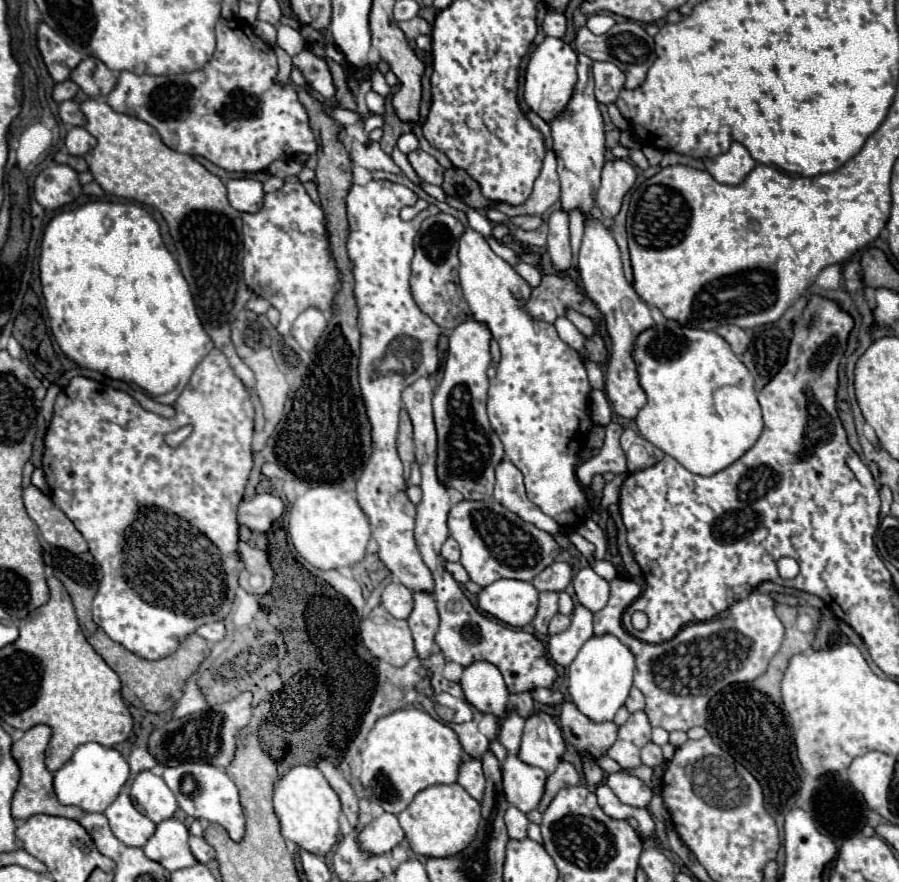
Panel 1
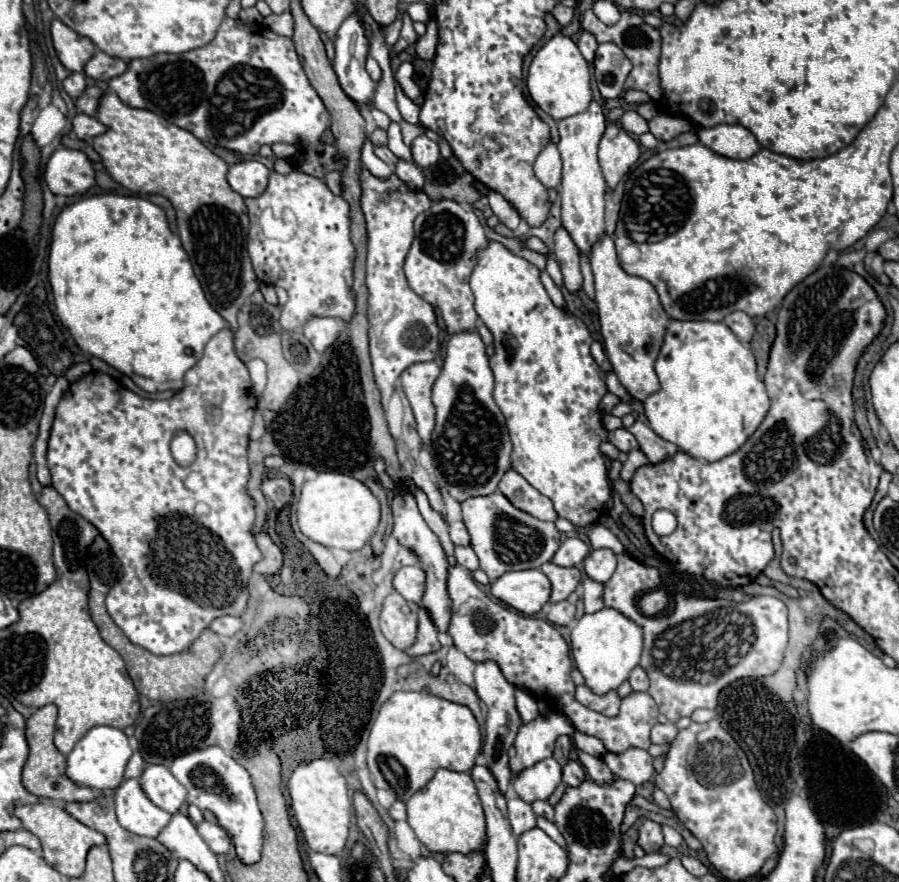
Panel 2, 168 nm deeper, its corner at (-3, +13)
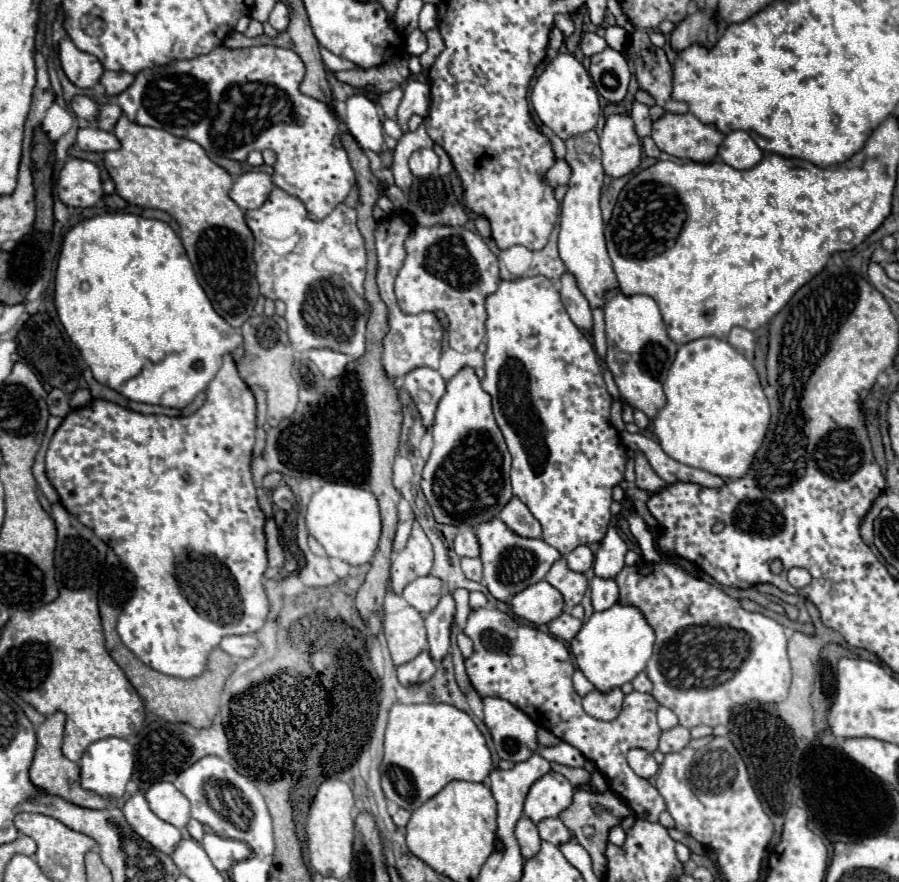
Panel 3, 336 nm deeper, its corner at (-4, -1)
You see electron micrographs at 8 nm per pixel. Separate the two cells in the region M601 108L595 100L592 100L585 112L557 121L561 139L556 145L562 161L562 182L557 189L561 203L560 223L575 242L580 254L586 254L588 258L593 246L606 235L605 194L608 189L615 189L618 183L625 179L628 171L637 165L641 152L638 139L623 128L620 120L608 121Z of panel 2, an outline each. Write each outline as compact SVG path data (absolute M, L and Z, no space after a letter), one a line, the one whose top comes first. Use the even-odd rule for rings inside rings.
M592 100L585 112L557 121L561 139L556 145L562 161L562 182L557 189L561 203L560 223L575 242L580 254L586 254L588 258L593 246L606 235L604 215L608 187L598 160L598 149L607 118L601 108Z
M620 120L606 121L599 142L598 160L608 189L615 189L625 179L628 171L637 165L640 152L640 142L623 128Z

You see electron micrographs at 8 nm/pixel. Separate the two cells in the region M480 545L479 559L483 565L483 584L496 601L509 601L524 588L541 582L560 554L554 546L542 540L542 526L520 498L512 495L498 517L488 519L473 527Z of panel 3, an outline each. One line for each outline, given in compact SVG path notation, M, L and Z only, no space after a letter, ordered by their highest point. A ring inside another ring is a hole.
M514 495L504 505L498 517L505 522L510 530L520 536L525 538L541 538L542 536L540 522L532 515L528 506Z
M500 517L481 522L473 529L480 545L479 559L483 565L483 584L496 601L507 602L524 588L544 580L550 568L563 556L542 538L525 538L516 534Z

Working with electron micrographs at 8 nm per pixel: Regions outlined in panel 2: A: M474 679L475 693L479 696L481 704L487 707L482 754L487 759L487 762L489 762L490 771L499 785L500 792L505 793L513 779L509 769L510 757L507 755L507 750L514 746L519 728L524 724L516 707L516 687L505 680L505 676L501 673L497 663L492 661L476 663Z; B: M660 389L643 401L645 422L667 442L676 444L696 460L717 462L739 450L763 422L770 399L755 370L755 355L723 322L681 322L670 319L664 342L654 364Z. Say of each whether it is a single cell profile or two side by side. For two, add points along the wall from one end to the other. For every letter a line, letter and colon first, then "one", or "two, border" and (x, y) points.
A: one
B: one

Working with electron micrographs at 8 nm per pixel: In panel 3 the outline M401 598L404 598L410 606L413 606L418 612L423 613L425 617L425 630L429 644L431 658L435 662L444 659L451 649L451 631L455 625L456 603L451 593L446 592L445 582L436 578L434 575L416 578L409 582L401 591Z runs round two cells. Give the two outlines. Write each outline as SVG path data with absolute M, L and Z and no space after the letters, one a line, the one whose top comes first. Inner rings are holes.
M428 575L409 582L401 591L401 598L418 612L427 614L436 608L444 593L445 582L434 575Z
M449 592L441 595L440 602L432 612L424 614L429 651L435 662L441 661L450 653L455 615L456 603Z

